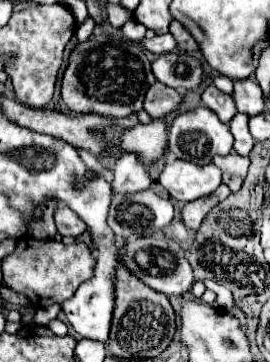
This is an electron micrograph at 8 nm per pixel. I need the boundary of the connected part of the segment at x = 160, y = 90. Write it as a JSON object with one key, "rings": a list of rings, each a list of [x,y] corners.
{"rings":[[[156,81],[146,93],[144,109],[152,119],[160,119],[174,113],[180,107],[180,103],[182,103],[182,93]]]}

